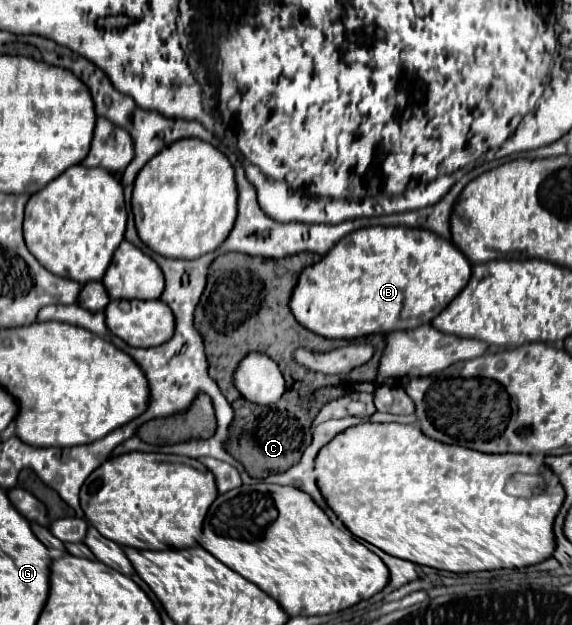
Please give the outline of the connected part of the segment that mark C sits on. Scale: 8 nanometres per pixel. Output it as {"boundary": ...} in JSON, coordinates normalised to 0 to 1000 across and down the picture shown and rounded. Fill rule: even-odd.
{"boundary":[[[502,624],[481,650],[446,650],[425,640],[407,646],[411,669],[400,682],[400,704],[393,720],[428,746],[442,765],[463,765],[481,755],[498,755],[523,739],[530,720],[544,710],[544,666],[523,646],[523,627]]]}

